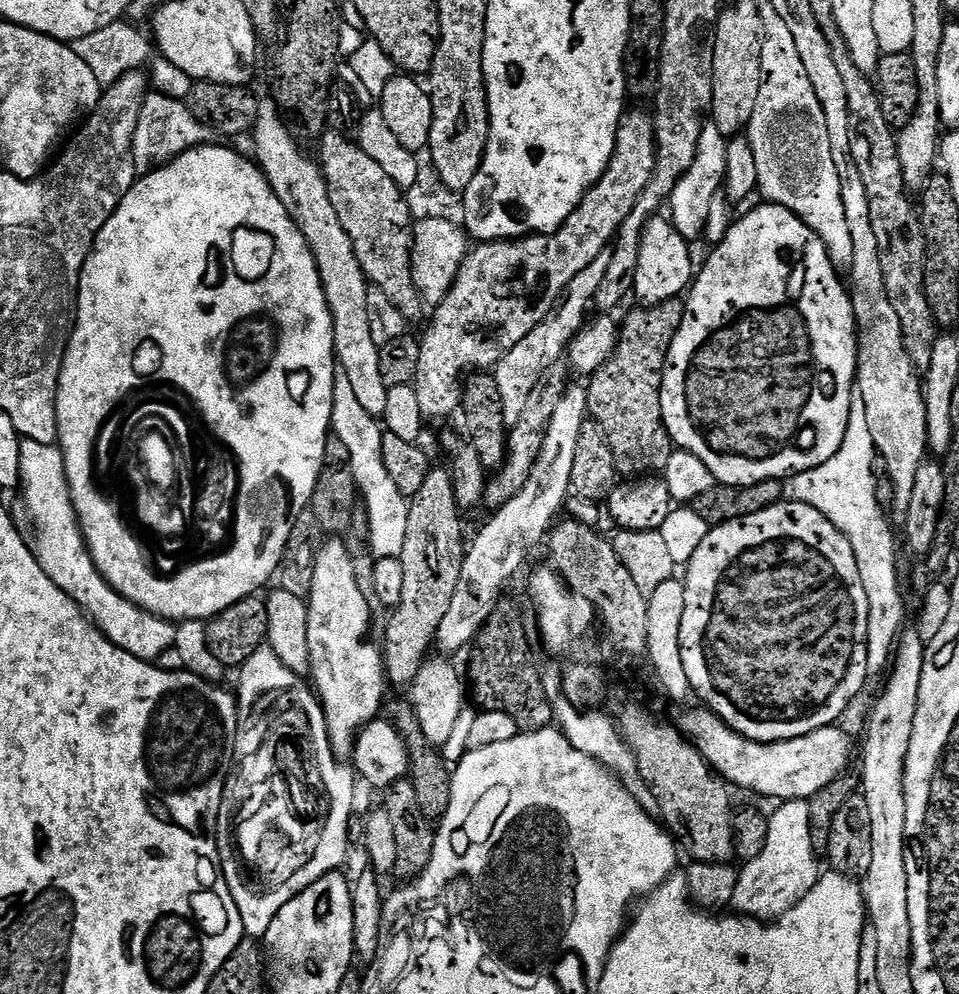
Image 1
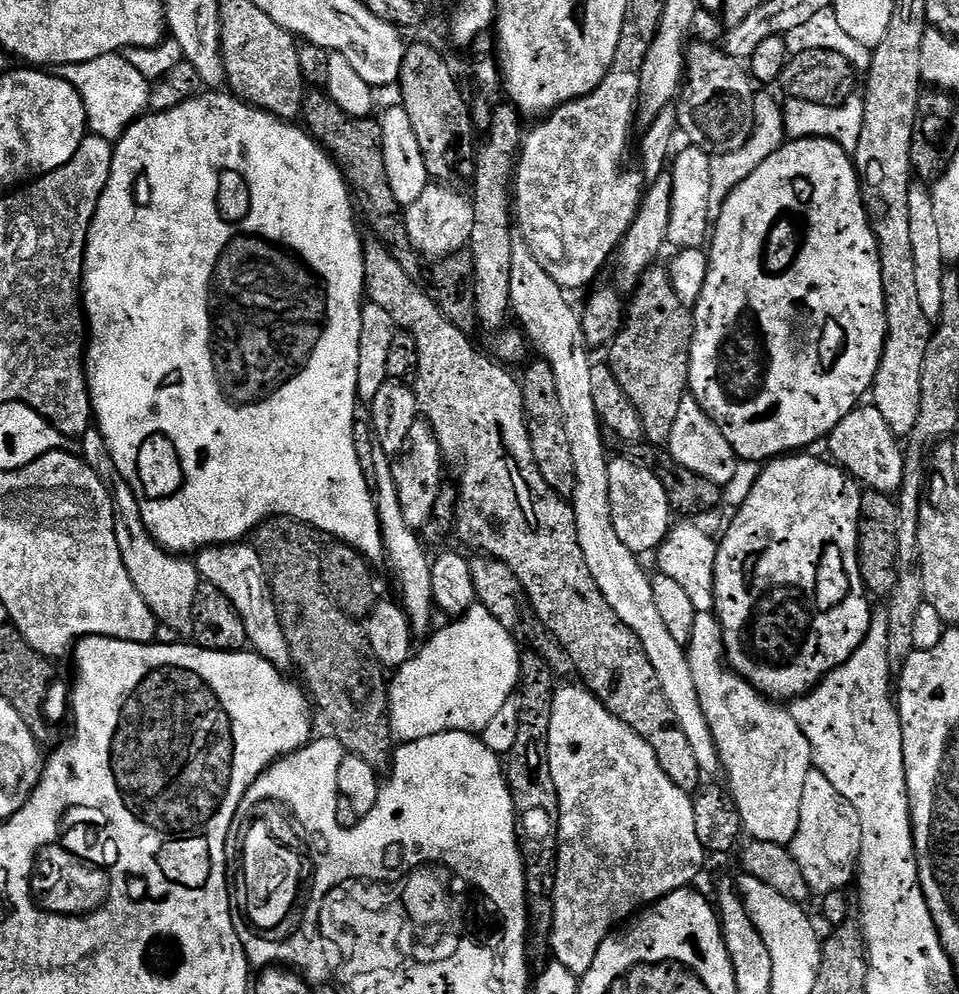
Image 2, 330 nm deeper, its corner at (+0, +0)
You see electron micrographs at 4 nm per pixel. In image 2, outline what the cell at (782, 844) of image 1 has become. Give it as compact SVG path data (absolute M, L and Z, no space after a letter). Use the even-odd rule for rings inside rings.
M813 771L806 778L806 790L802 790L802 810L798 822L798 834L790 845L792 857L802 866L802 874L813 893L827 894L847 889L847 884L857 879L862 846L862 826L858 811L838 792L834 786L818 771Z

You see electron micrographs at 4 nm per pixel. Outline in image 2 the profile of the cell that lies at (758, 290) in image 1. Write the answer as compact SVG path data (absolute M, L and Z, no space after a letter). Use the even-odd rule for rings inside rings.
M793 140L785 142L776 153L771 154L744 182L726 198L722 206L721 217L718 218L710 232L710 247L708 254L708 273L706 274L706 286L702 286L702 294L698 298L694 309L696 329L692 335L692 349L690 350L690 374L688 375L688 387L690 394L702 406L702 410L722 430L722 438L730 442L730 446L736 451L737 457L744 460L760 460L759 462L771 462L781 456L799 453L801 450L808 450L815 440L823 441L861 403L860 400L869 395L872 383L876 380L876 371L880 365L880 359L884 353L884 344L888 341L888 319L886 318L886 302L884 301L884 287L882 286L882 262L876 236L872 233L872 224L868 220L868 211L864 208L864 195L860 192L860 178L856 170L853 157L838 142L833 140Z

